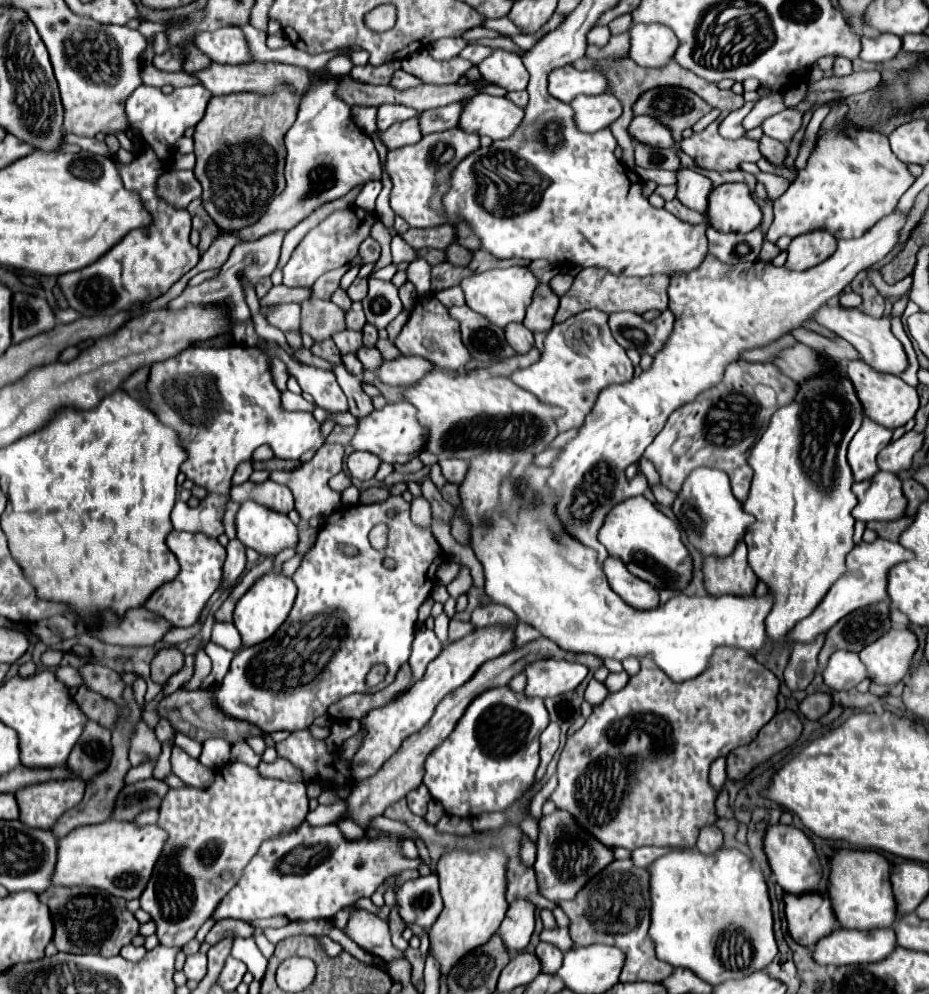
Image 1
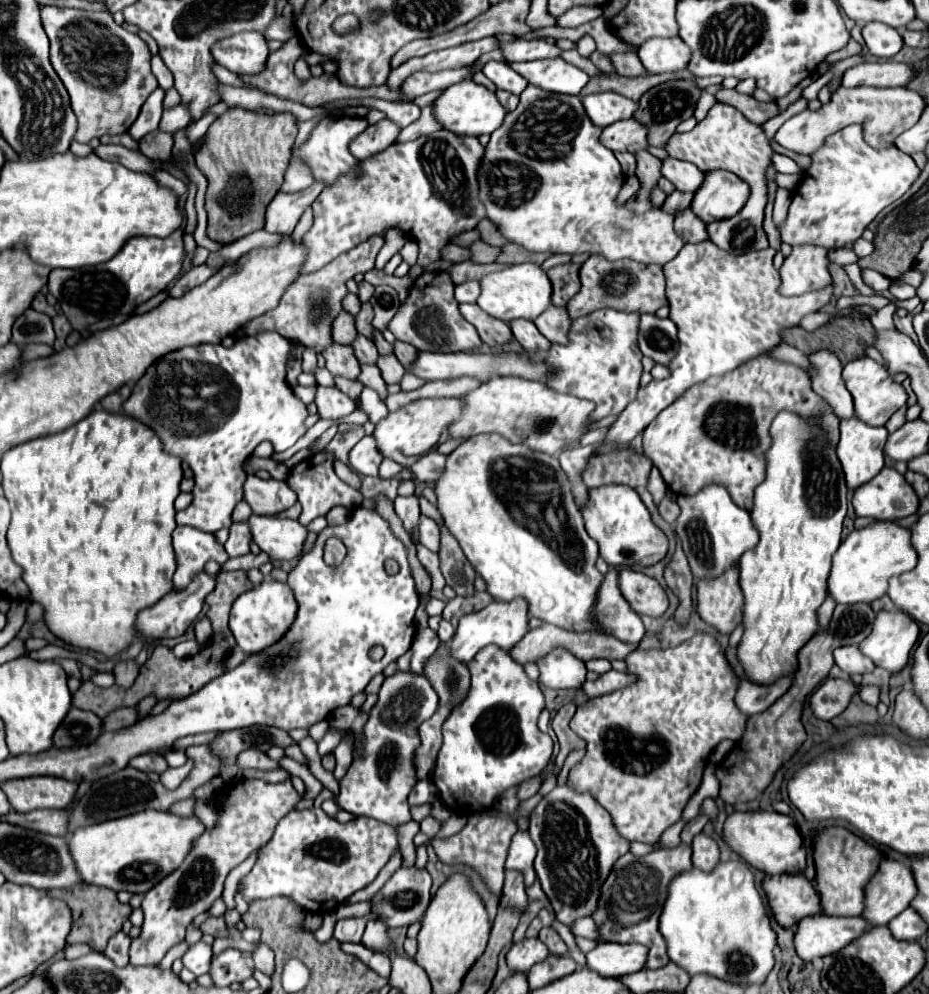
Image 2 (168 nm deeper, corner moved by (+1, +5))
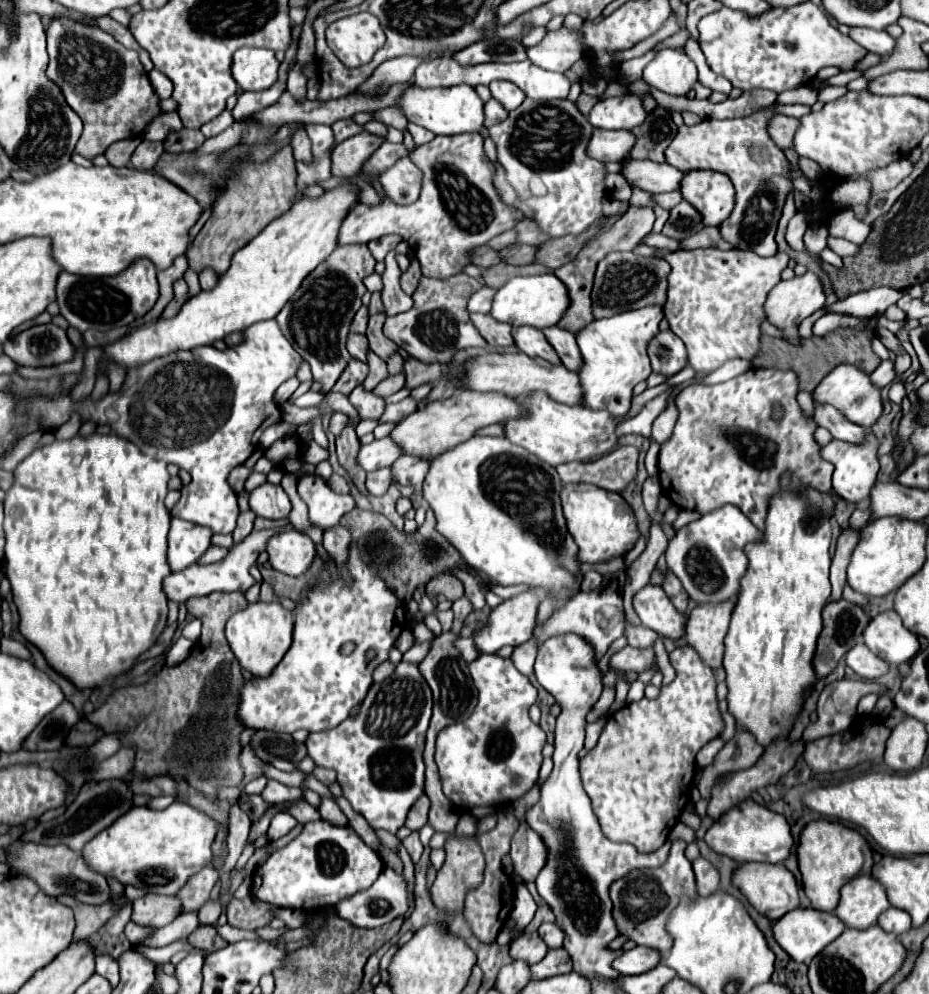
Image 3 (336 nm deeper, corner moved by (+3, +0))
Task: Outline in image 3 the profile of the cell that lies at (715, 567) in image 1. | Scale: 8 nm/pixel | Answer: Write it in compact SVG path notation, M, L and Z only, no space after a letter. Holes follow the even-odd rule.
M735 600L721 604L697 604L687 622L687 642L693 646L703 662L711 668L719 668L723 660L723 638L729 628L729 618Z

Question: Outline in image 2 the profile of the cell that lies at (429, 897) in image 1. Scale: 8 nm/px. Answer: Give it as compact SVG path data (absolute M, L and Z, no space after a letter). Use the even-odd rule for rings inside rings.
M399 867L391 875L391 879L373 895L371 911L377 911L377 919L381 919L387 927L411 925L411 923L423 919L425 909L429 907L429 901L431 901L431 893L429 891L431 891L431 875L429 875L427 869Z

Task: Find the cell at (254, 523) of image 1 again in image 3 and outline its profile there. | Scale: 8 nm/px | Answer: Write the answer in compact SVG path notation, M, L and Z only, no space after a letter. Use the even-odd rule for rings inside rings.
M295 528L283 530L273 534L267 540L267 554L269 554L269 564L289 576L299 576L303 574L315 556L315 544L309 536L297 532Z

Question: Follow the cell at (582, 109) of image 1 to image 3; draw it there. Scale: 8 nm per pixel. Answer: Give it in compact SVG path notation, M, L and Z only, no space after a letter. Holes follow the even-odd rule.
M613 96L599 100L587 118L601 130L633 130L643 124L645 116L647 112L637 96Z

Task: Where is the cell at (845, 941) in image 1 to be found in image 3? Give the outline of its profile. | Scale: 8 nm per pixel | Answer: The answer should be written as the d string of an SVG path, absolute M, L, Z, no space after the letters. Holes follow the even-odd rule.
M797 908L789 914L785 914L783 918L779 918L777 922L773 922L773 934L775 940L779 942L779 946L795 960L795 962L805 962L809 964L825 946L829 946L835 938L839 938L839 934L843 934L845 924L839 922L839 918L835 914L827 914L827 912L819 912L813 908Z

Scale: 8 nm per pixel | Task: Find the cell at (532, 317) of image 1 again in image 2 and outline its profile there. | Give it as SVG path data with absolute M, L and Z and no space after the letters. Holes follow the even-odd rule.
M551 305L545 313L541 313L535 321L537 329L551 341L551 343L559 343L559 345L567 345L569 337L569 327L571 327L571 317L565 309L559 309L555 305Z

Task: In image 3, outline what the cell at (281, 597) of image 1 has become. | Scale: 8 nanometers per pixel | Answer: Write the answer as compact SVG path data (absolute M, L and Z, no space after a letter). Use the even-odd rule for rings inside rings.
M277 600L273 602L253 602L245 610L235 612L225 626L225 634L229 640L229 646L239 660L239 664L251 672L253 676L267 676L271 674L273 666L281 662L285 652L291 646L291 634L293 634L293 612L287 610Z

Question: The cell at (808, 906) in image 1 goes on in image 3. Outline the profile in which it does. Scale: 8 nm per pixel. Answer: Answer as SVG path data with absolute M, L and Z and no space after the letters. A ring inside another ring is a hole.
M747 862L743 864L735 876L733 884L747 896L747 900L753 904L753 908L767 916L771 922L779 920L791 910L801 908L801 896L799 896L799 886L795 876L783 866L783 864L759 864L759 862Z

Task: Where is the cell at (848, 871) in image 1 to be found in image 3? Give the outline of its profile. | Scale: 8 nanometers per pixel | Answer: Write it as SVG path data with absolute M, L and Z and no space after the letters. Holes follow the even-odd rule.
M829 820L809 822L803 828L797 856L799 870L803 874L805 896L811 900L815 910L823 912L835 912L835 906L839 906L839 890L859 874L871 874L873 868L873 854L867 840L857 830Z

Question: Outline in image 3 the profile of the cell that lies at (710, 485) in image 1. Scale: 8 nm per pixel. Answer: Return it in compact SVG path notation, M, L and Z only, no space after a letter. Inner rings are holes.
M727 504L717 510L703 514L699 520L693 520L685 528L677 530L675 538L667 546L667 564L681 580L689 598L695 602L723 602L729 598L737 598L739 594L739 578L747 570L747 556L743 552L747 542L759 540L757 526L735 506Z

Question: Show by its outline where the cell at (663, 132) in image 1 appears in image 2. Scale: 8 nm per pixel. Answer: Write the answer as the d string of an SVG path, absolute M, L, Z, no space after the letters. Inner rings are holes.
M635 119L617 121L603 129L599 141L611 151L637 153L641 149L647 149L647 129Z

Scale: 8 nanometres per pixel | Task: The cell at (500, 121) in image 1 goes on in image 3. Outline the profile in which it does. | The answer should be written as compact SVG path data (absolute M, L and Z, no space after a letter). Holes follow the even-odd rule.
M461 84L453 88L427 88L419 90L415 86L409 86L409 90L399 100L405 116L409 122L419 124L433 134L465 134L465 132L483 132L485 130L485 112L483 112L483 100L477 96L475 88Z

